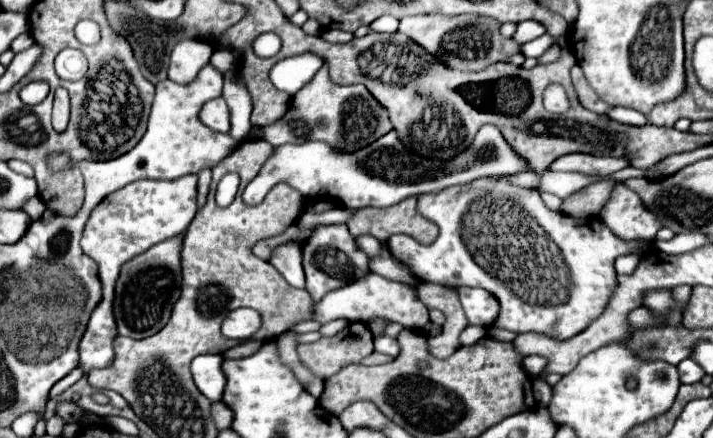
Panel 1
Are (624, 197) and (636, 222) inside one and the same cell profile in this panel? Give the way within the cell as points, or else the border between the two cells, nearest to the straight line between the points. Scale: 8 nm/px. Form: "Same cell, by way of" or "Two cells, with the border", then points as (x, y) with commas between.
Same cell, by way of (618, 215), (635, 224)

